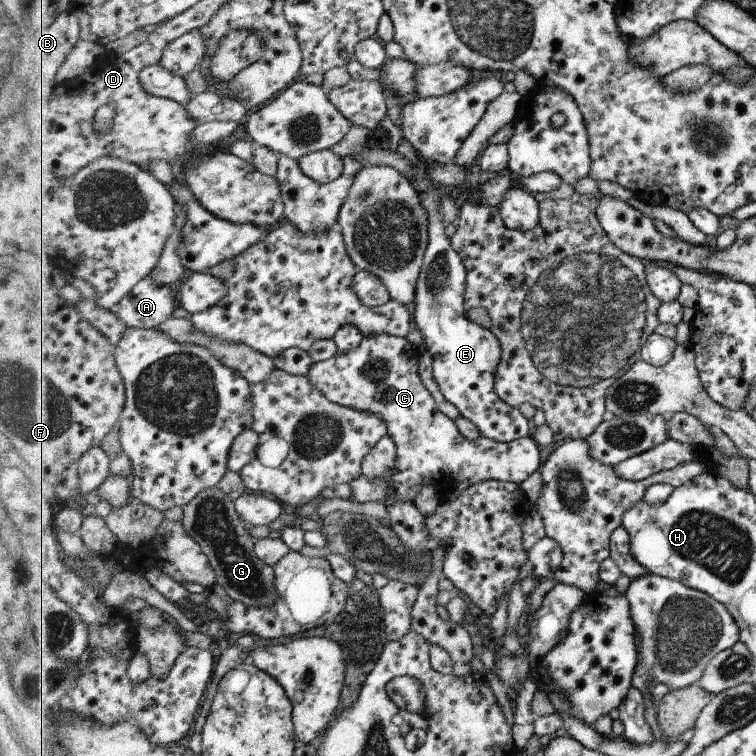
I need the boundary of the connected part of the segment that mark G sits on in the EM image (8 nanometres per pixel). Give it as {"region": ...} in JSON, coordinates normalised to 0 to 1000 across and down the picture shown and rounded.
{"region":[[[284,644],[269,648],[242,672],[241,690],[247,704],[272,729],[288,762],[288,772],[311,795],[316,794],[337,804],[361,804],[372,794],[365,779],[364,753],[339,733],[339,716],[329,709],[325,693],[313,677],[311,663],[299,651]]]}

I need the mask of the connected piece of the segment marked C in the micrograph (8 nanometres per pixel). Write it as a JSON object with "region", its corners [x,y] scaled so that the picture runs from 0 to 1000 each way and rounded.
{"region":[[[493,443],[483,446],[475,460],[454,467],[446,466],[437,475],[414,480],[407,492],[410,504],[426,520],[442,533],[456,536],[476,544],[488,544],[505,550],[515,563],[515,577],[521,579],[526,590],[525,620],[521,626],[505,634],[504,631],[484,631],[479,627],[462,640],[467,644],[467,655],[463,663],[467,665],[485,667],[489,664],[509,665],[513,655],[525,653],[528,663],[549,664],[558,644],[562,642],[574,643],[586,655],[593,655],[606,640],[618,638],[619,643],[639,636],[676,636],[684,640],[694,638],[702,627],[708,627],[716,618],[716,595],[710,590],[712,585],[704,574],[684,582],[664,586],[634,578],[632,581],[619,581],[607,569],[604,560],[590,548],[579,542],[574,521],[561,509],[554,489],[556,472],[554,459],[540,447],[517,443]]]}

